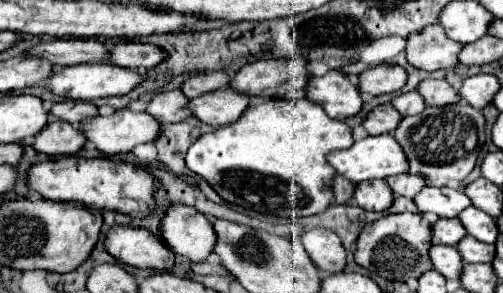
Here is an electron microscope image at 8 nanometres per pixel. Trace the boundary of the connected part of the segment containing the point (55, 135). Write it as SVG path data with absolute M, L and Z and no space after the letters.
M51 120L41 132L37 132L33 148L49 156L77 154L85 144L85 136L63 120Z

